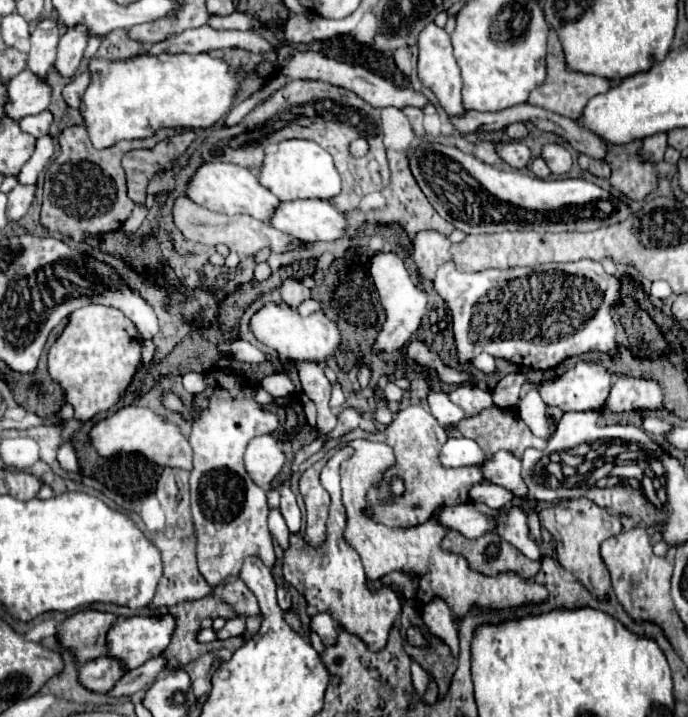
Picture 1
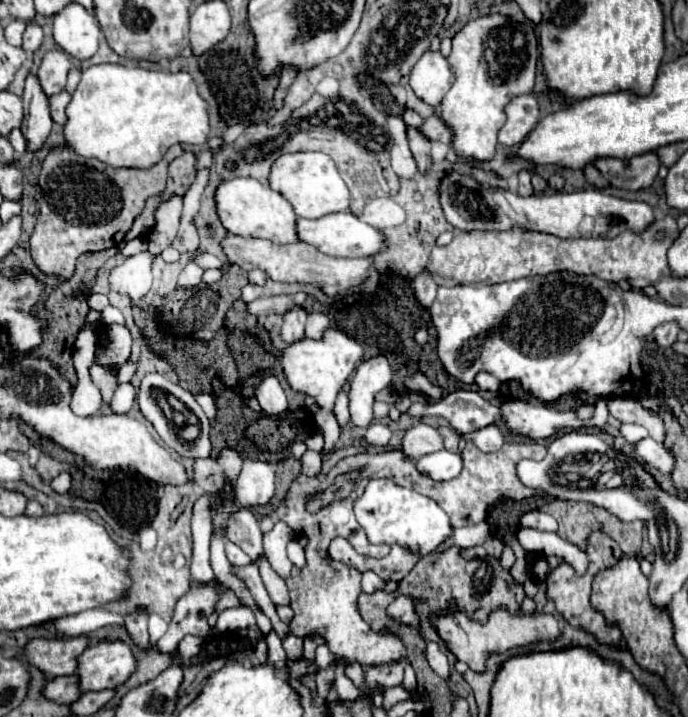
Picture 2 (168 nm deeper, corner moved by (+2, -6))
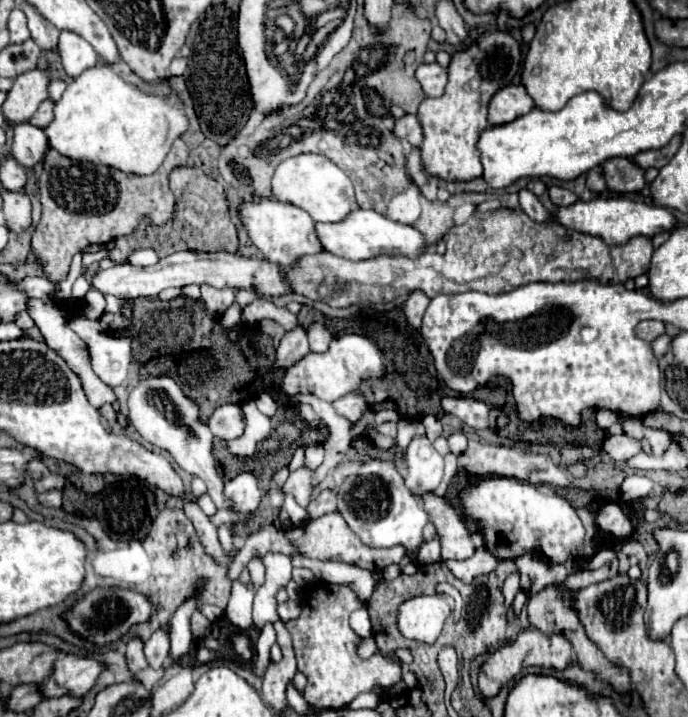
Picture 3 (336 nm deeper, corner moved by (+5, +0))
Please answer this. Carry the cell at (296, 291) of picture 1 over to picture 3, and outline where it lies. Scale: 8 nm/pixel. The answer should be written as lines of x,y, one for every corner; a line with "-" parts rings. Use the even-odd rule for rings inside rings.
297,325
291,331
287,331
277,347
277,361
275,367
291,367
297,363
303,355
309,353
309,341
307,341
307,331

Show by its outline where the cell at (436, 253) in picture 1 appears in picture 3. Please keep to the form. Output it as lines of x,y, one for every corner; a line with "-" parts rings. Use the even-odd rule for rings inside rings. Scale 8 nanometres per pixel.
417,289
415,293
409,295
409,299
405,301
403,311
405,311
407,321
409,321
411,327
415,327
415,329
421,327
421,319
423,319
423,313
425,313
427,305
429,305
429,297
423,291

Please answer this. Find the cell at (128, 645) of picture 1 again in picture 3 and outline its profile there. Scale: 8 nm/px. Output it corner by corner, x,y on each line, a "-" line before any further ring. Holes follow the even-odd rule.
59,653
55,661
55,669
49,679
41,685
45,697
61,697
75,695
83,697
95,685
99,673
103,673
107,665
93,657

